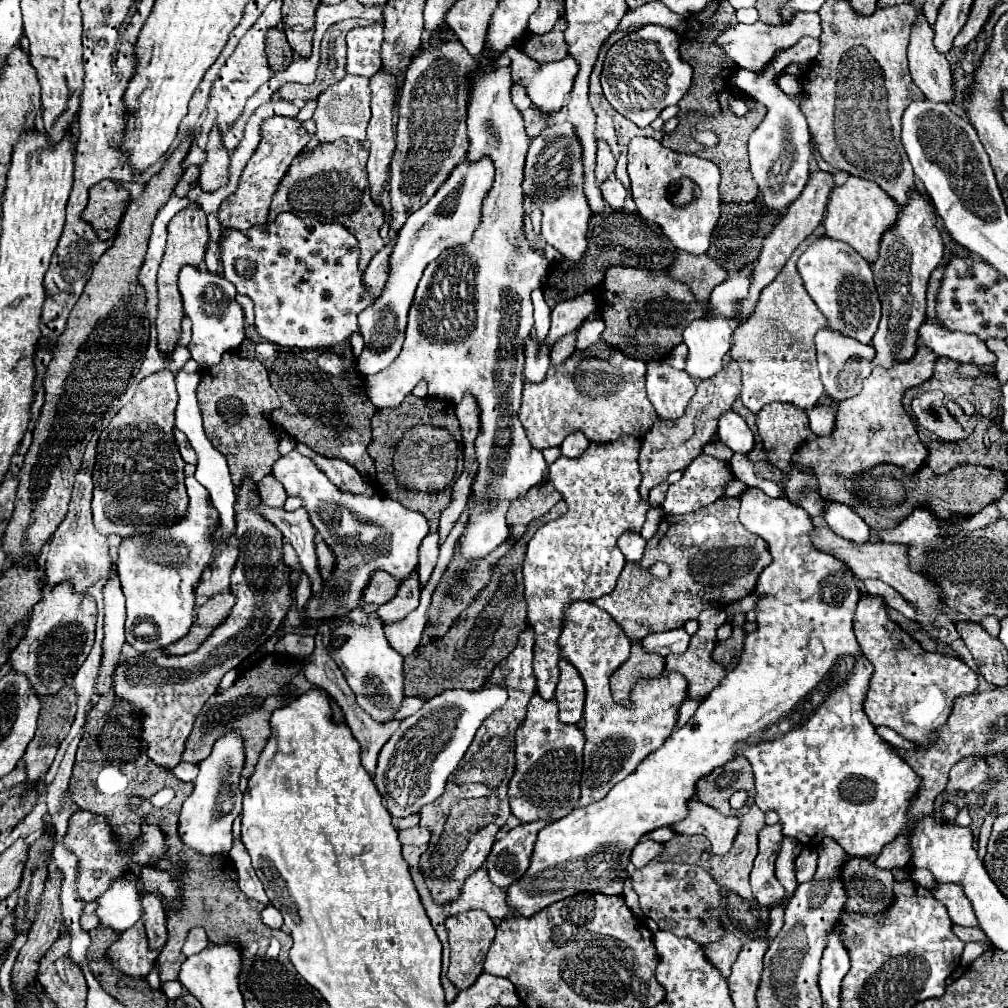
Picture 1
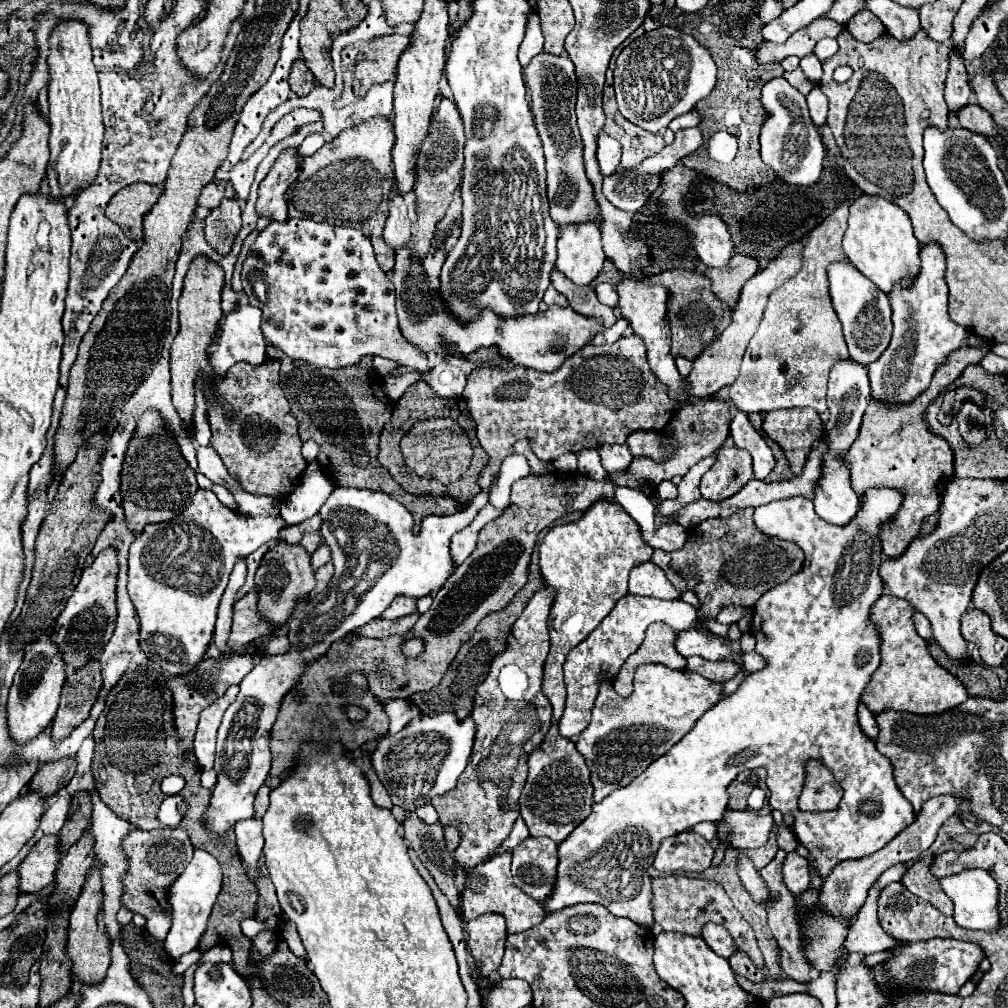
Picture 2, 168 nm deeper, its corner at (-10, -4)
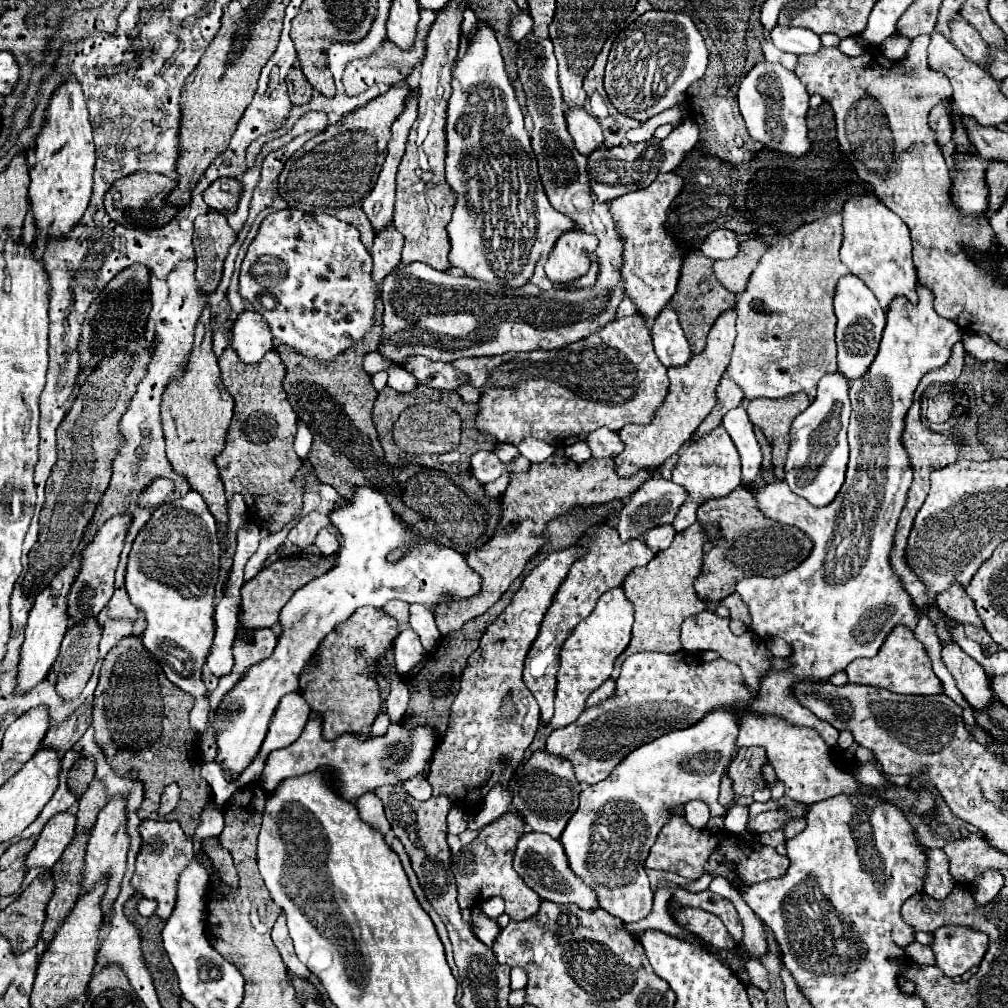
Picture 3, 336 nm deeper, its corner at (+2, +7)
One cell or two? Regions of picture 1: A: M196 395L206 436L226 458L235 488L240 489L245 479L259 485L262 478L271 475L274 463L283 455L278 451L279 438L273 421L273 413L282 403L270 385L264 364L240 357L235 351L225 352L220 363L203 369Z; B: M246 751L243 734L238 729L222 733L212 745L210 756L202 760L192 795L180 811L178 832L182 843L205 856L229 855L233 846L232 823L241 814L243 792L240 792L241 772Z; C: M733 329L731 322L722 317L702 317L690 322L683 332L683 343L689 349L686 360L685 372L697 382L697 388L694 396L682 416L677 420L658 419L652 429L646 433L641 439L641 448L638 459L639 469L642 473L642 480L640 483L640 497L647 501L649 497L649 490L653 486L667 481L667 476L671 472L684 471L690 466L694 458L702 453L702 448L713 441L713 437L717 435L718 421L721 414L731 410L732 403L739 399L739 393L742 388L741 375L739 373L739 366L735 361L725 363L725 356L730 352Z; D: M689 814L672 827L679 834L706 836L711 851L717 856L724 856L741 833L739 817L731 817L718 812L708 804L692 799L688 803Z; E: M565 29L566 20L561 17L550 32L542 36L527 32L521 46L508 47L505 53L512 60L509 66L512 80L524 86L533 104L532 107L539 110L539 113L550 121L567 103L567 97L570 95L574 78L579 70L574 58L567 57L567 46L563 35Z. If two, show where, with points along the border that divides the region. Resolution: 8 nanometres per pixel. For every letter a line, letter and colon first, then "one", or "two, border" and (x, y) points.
A: one
B: one
C: two, border (725, 363), (717, 373), (697, 382)
D: one
E: two, border (521, 46), (520, 48), (527, 55), (538, 61), (555, 61), (562, 57), (567, 57)

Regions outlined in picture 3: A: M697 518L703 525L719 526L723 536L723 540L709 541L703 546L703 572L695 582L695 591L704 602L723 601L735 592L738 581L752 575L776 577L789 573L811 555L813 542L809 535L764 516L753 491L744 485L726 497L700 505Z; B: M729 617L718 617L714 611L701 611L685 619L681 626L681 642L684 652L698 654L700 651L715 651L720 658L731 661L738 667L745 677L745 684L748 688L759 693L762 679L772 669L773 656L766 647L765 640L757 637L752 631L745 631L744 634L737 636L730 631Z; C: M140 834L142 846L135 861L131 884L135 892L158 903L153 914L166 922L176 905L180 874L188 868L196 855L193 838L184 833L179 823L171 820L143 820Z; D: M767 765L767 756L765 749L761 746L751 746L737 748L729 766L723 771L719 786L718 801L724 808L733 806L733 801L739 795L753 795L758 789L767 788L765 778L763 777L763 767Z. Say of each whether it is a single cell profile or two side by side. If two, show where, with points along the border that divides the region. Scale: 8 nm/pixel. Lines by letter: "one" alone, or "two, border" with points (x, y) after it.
A: one
B: one
C: one
D: two, border (726, 768), (727, 775), (732, 782), (731, 789), (736, 796)

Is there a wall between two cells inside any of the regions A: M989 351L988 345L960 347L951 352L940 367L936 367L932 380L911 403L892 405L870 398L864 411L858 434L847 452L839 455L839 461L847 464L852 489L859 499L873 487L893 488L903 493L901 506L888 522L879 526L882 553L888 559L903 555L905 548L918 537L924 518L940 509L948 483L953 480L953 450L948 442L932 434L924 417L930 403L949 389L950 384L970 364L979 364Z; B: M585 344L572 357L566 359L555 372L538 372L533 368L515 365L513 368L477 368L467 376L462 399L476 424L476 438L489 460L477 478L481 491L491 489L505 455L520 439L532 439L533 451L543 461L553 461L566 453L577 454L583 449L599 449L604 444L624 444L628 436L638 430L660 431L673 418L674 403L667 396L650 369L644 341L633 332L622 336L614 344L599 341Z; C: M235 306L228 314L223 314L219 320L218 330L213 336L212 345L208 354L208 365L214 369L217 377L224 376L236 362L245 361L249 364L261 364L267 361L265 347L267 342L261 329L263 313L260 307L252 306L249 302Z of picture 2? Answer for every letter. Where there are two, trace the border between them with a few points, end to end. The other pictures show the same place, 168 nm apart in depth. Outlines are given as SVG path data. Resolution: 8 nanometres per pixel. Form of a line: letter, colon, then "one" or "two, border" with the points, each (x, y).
A: one
B: one
C: one

